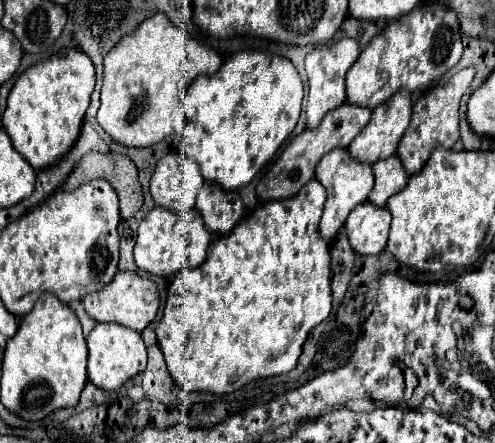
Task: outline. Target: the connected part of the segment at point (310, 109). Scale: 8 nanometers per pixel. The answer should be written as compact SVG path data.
M341 38L331 46L317 46L307 54L305 68L309 78L309 100L307 100L307 128L317 128L325 114L345 102L345 74L359 58L361 48L353 38Z

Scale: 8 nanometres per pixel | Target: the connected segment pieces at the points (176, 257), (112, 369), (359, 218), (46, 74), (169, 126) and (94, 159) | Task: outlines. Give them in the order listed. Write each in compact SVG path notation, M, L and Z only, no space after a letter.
M153 208L137 230L133 260L135 264L155 276L171 278L183 268L197 268L205 262L209 245L210 233L206 230L202 218L197 212L177 214L165 208Z
M113 322L97 324L87 336L87 346L89 346L89 366L87 366L89 382L93 382L95 386L103 390L117 390L129 378L143 372L147 366L147 350L145 350L141 334L121 324L113 324Z
M369 202L353 208L345 222L347 238L353 252L361 256L379 254L387 246L391 214L387 208L377 208Z
M69 48L55 54L29 70L25 70L15 82L1 124L11 138L15 150L39 172L53 162L61 160L75 144L85 110L91 102L95 88L93 62L85 52Z
M155 14L133 36L125 36L109 56L105 56L105 74L101 88L101 106L97 110L99 126L119 144L145 148L161 142L163 138L175 132L175 116L181 114L181 100L189 82L193 82L201 74L213 74L223 64L219 52L211 48L203 48L197 40L187 36L181 28L177 28L165 14Z
M89 152L81 158L77 168L71 172L71 176L65 180L63 190L73 192L85 182L103 178L107 180L115 192L119 194L119 204L121 204L121 216L125 220L133 218L139 208L143 206L143 194L141 186L137 180L137 168L133 160L129 160L123 154L97 154Z

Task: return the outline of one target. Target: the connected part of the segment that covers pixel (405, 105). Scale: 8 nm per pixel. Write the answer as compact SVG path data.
M401 90L373 110L369 124L349 146L351 156L363 164L375 164L393 156L409 120L411 98L409 92Z

